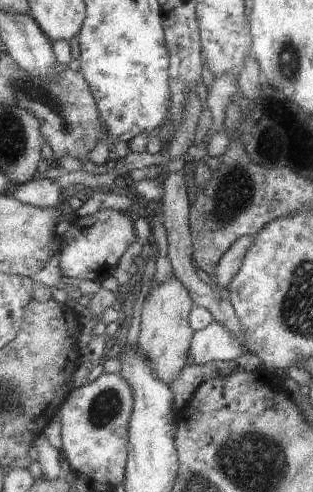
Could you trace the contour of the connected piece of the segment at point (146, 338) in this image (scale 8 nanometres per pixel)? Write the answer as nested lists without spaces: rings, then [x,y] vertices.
[[[172,275],[158,286],[154,285],[144,299],[139,351],[152,363],[158,378],[168,385],[181,376],[182,369],[189,363],[191,341],[195,337],[191,326],[191,313],[195,307],[191,292],[176,275]]]

